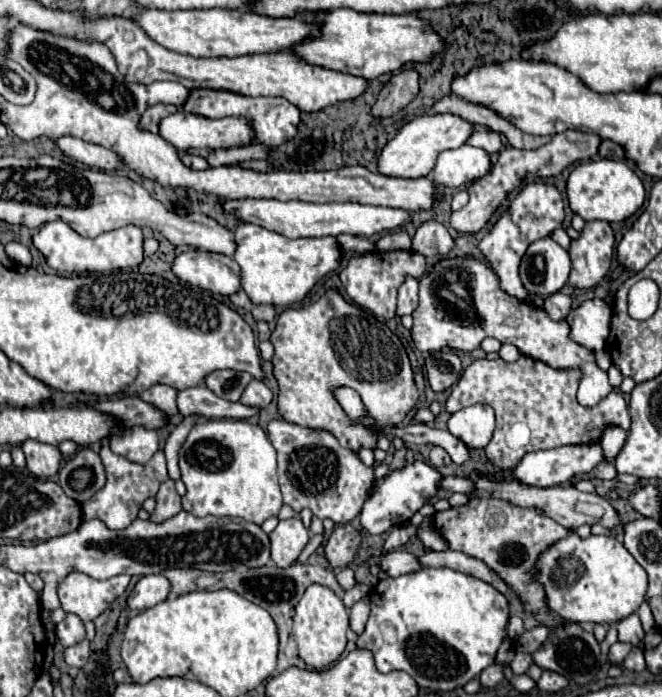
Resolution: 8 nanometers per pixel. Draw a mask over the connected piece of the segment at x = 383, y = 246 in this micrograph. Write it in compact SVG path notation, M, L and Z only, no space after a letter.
M390 231L382 235L374 245L378 251L396 251L396 249L410 249L412 241L406 231Z

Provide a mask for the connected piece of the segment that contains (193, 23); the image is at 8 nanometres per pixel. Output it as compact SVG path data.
M138 7L138 13L132 17L150 39L164 45L170 51L186 53L186 55L252 55L258 51L282 51L290 47L290 43L298 43L302 35L306 35L306 27L302 27L302 19L298 17L268 17L258 15L254 11L242 9L190 9L190 11L164 11L164 9L146 9Z

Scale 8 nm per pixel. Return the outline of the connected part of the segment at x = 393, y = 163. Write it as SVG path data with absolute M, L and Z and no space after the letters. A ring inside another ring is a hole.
M422 115L412 119L410 123L406 123L398 135L386 143L386 147L380 153L378 159L378 171L382 175L390 175L390 177L404 177L404 179L418 179L418 177L426 177L434 165L438 155L444 149L452 149L452 147L460 147L466 143L466 139L474 133L474 125L468 123L466 119L458 117L458 115Z

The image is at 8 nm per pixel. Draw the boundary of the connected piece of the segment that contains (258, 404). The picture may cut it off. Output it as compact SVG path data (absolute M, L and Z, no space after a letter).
M252 379L246 387L246 391L242 393L242 399L240 399L244 405L248 407L256 407L256 409L264 409L270 405L272 401L272 391L270 387L260 381L260 379Z

